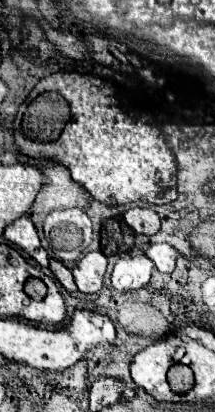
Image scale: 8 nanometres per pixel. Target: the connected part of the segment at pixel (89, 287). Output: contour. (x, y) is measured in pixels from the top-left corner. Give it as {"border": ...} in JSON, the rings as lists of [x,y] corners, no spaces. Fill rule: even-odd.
{"border":[[[87,252],[73,266],[73,276],[75,276],[77,288],[87,294],[99,292],[103,288],[105,268],[107,268],[107,258],[103,256],[103,252]]]}

